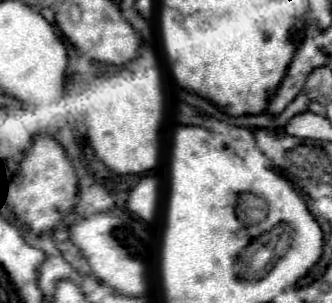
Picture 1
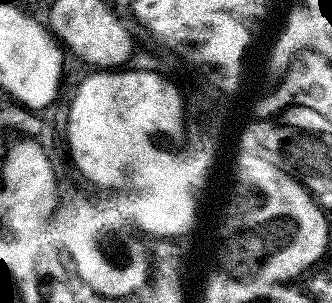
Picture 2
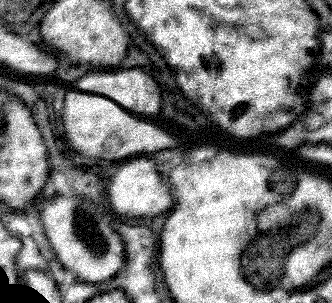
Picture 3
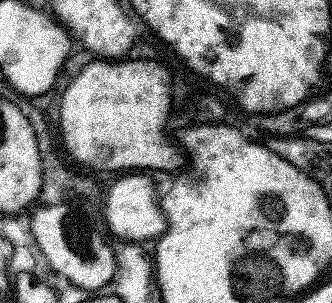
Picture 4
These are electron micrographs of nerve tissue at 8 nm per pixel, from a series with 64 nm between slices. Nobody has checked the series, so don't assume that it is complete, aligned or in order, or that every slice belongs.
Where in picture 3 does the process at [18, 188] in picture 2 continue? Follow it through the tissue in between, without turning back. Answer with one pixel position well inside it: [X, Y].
[16, 167]

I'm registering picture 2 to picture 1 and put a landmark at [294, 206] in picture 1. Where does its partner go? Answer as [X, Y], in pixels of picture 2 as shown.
[295, 198]

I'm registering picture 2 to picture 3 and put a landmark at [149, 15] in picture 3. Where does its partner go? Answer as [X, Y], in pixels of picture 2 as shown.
[169, 19]

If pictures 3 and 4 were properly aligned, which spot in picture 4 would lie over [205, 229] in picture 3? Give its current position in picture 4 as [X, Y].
[197, 247]

